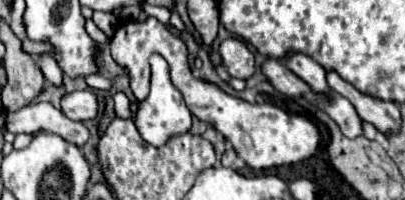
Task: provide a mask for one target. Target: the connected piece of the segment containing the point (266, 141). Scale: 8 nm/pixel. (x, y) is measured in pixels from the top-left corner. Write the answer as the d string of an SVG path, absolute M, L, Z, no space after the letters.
M149 16L143 22L137 22L137 20L119 22L109 46L111 46L113 60L121 68L129 70L131 90L138 101L145 100L150 90L149 56L153 52L161 54L169 64L171 82L183 94L183 100L185 100L189 112L197 120L213 126L219 134L223 134L225 140L231 142L237 156L241 160L245 160L245 164L253 170L263 170L265 166L285 166L285 164L301 162L301 160L313 156L321 142L317 126L313 122L309 122L307 118L297 116L297 114L287 114L285 110L281 110L273 104L249 104L241 98L235 98L235 96L223 92L217 84L195 76L189 68L185 42L181 38L173 36L153 16Z

